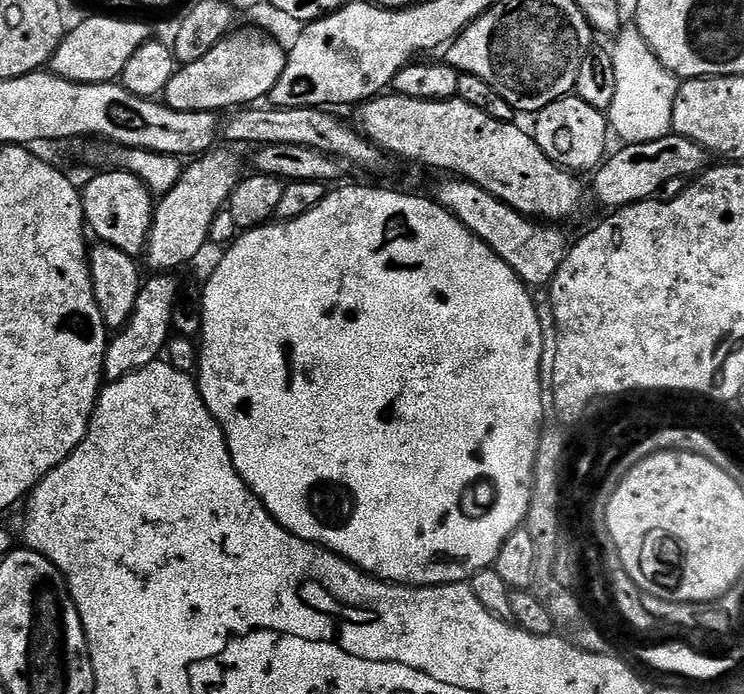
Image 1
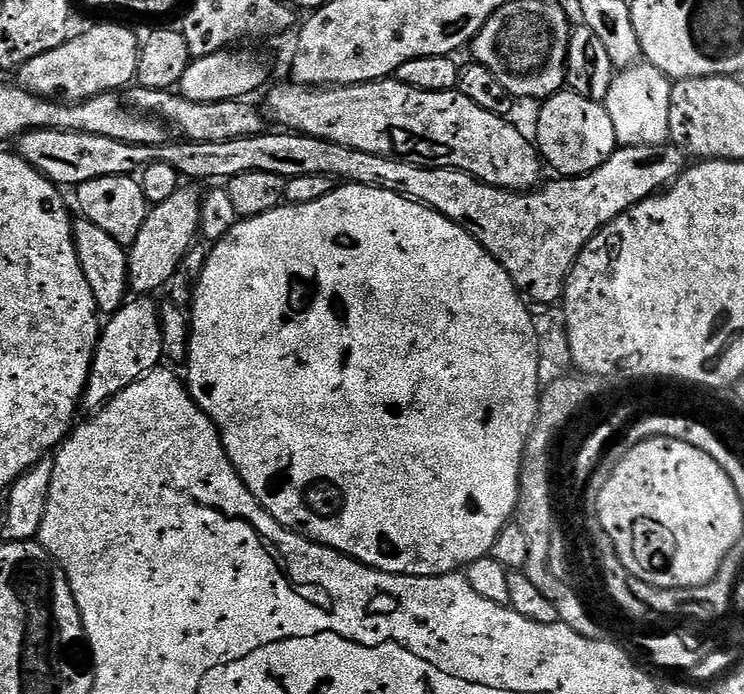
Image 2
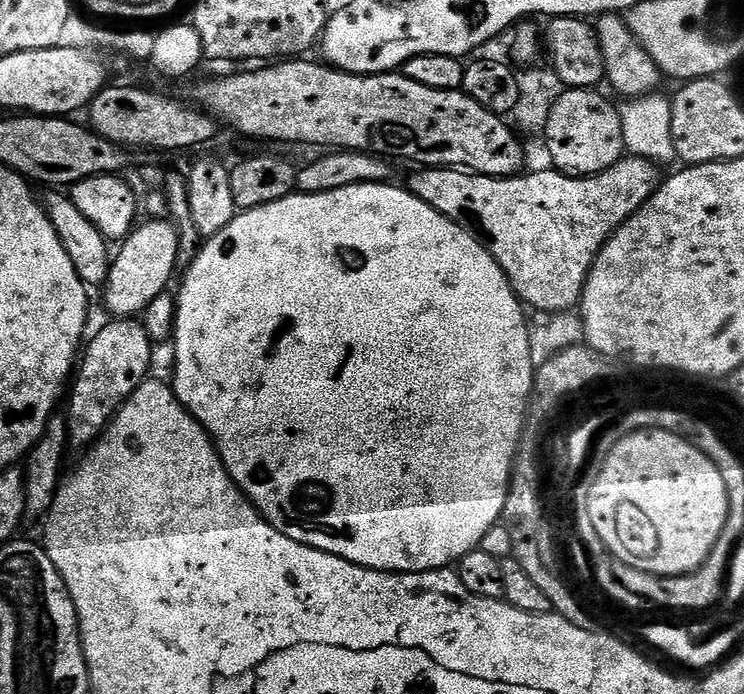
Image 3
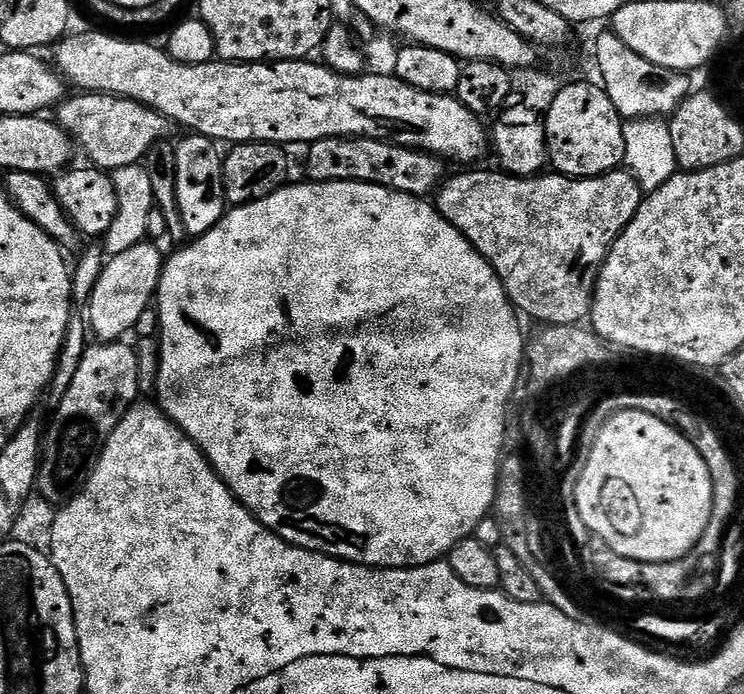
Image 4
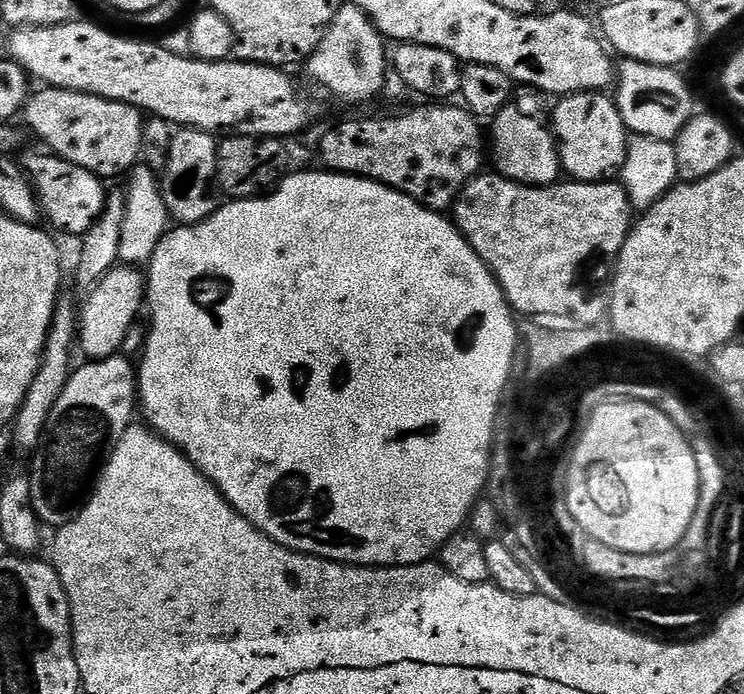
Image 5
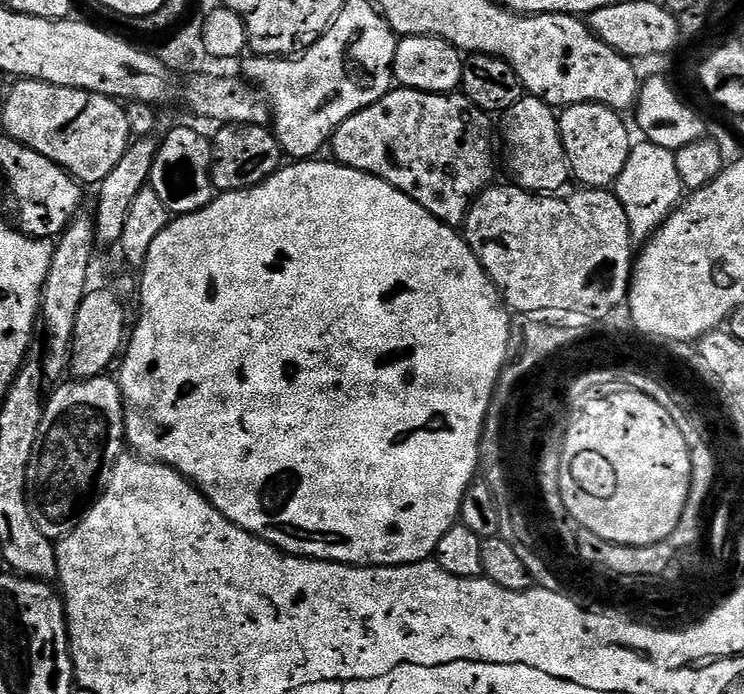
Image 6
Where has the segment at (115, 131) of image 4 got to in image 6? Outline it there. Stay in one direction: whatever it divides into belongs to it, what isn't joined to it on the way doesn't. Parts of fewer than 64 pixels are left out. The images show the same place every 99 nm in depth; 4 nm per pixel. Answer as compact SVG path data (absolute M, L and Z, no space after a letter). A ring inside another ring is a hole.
M20 78L13 84L16 85L9 90L8 97L4 100L3 131L10 138L30 146L30 150L38 150L38 154L50 158L50 162L58 162L58 166L62 166L71 176L88 186L99 185L106 178L106 174L110 174L110 170L118 166L133 135L125 109L112 97L87 92L81 88L54 86L41 80Z

